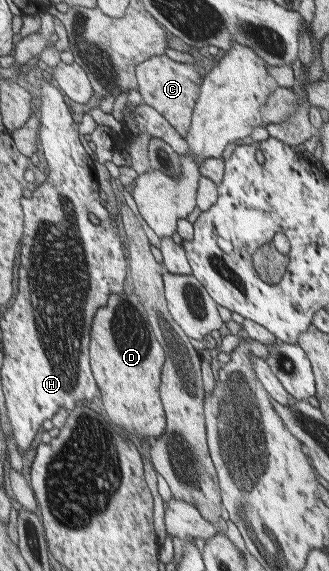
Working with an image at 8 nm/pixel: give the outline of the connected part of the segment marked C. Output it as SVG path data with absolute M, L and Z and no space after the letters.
M167 55L153 57L137 66L139 90L144 103L160 111L184 138L191 130L193 113L204 82L204 76L199 75L197 69L198 65L195 63L177 62Z

